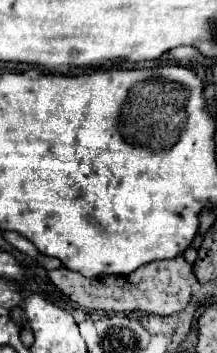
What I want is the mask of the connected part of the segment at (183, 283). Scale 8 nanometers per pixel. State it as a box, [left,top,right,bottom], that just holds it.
[49,254,197,316]

